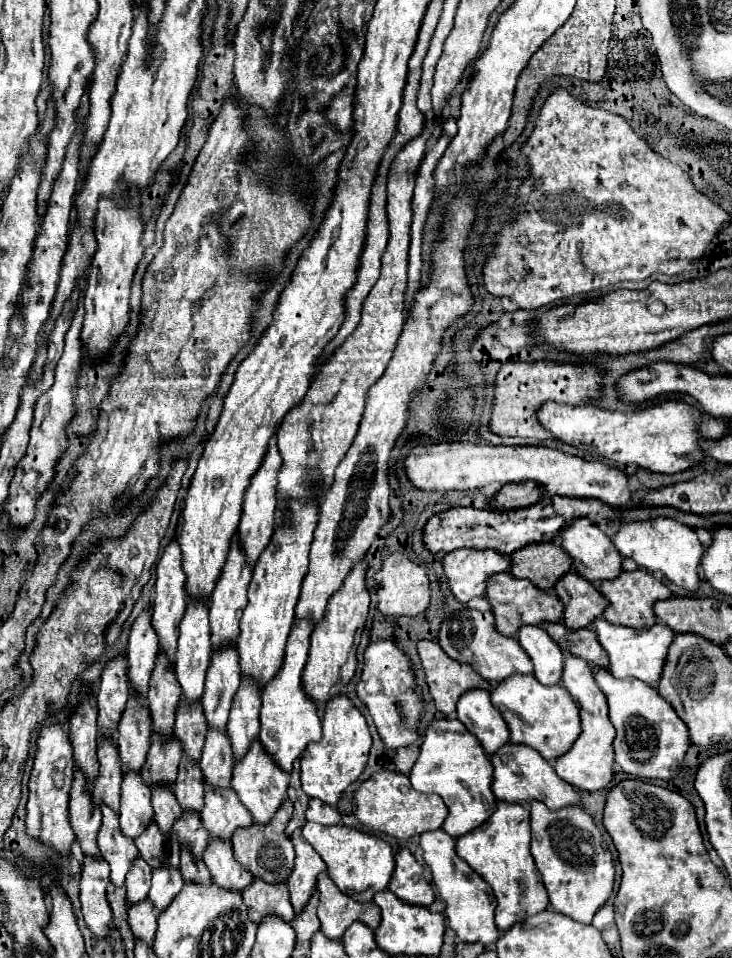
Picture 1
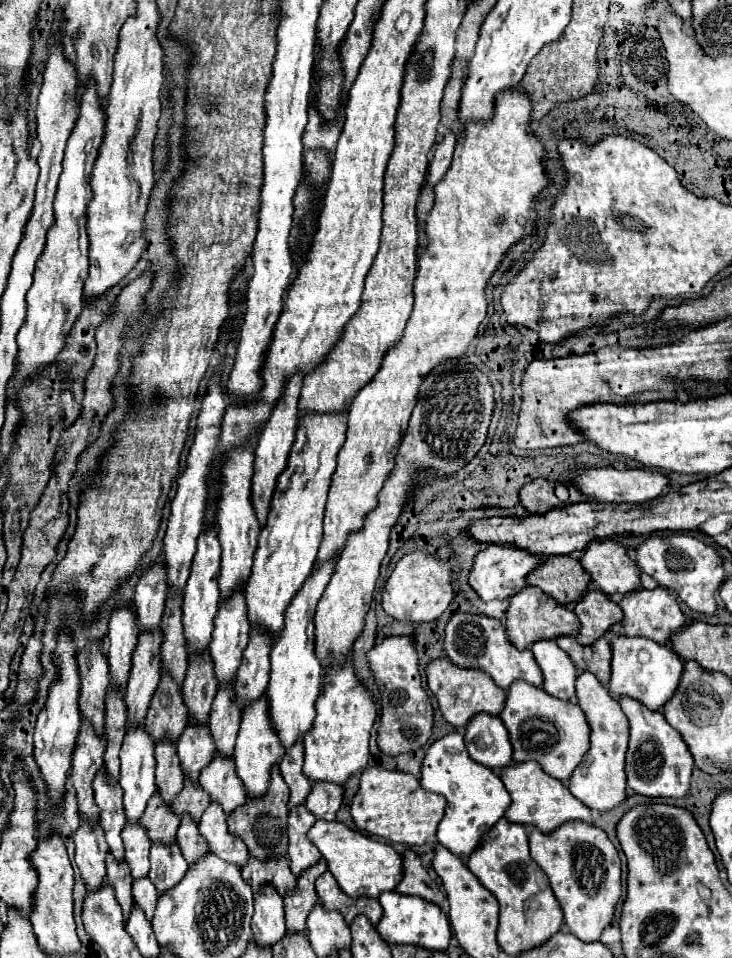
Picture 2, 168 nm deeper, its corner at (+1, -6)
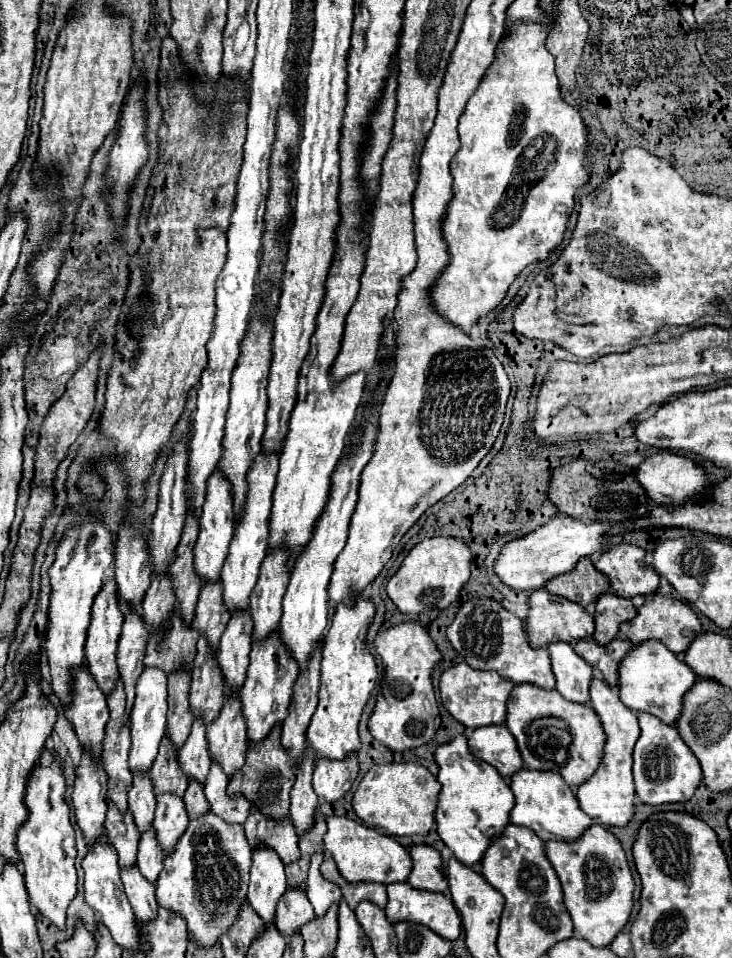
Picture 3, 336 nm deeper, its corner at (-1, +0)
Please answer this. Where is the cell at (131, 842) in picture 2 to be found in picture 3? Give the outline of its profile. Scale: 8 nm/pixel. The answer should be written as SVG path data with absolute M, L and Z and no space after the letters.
M133 774L133 786L129 790L129 810L133 812L135 824L139 832L147 830L153 822L155 814L155 796L153 796L153 782L151 778L141 778L141 774Z

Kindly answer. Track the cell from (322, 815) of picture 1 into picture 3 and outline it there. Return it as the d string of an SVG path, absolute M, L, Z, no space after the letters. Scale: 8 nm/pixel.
M349 754L341 762L329 762L329 758L319 758L313 774L313 790L325 802L339 800L355 782L359 772L357 754Z

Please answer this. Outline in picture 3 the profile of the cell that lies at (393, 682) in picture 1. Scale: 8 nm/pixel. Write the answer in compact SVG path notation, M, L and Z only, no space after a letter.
M405 622L381 630L375 636L375 650L383 660L385 678L367 722L371 736L389 750L409 750L429 742L441 726L431 674L443 656L427 634L427 628L417 622Z

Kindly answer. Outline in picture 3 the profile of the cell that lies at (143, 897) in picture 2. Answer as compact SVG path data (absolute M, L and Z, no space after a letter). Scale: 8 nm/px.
M153 828L145 830L139 838L139 854L137 854L137 868L149 882L155 882L163 866L163 854L161 846L157 846L157 836L153 834Z

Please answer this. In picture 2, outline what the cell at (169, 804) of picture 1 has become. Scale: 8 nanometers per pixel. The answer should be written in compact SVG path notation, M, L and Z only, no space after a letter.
M159 742L155 748L155 784L159 796L163 796L165 804L173 804L175 796L183 790L183 772L179 768L179 758L175 756L175 746L171 742Z

